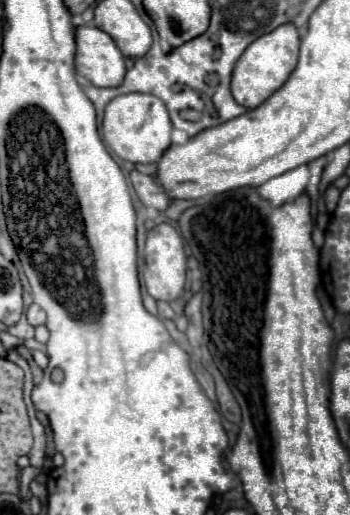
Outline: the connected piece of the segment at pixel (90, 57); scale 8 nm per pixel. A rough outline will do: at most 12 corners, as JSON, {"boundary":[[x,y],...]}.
{"boundary":[[75,28],[75,70],[119,86],[125,58],[99,28]]}

